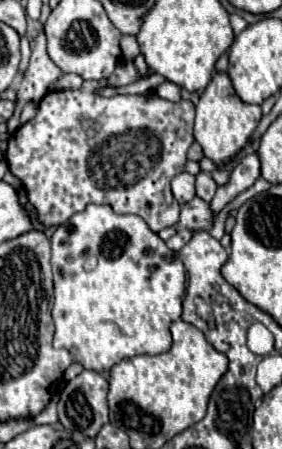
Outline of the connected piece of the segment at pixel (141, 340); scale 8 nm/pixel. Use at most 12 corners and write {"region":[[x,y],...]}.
{"region":[[138,215],[52,241],[54,347],[84,369],[172,345],[186,269]]}

